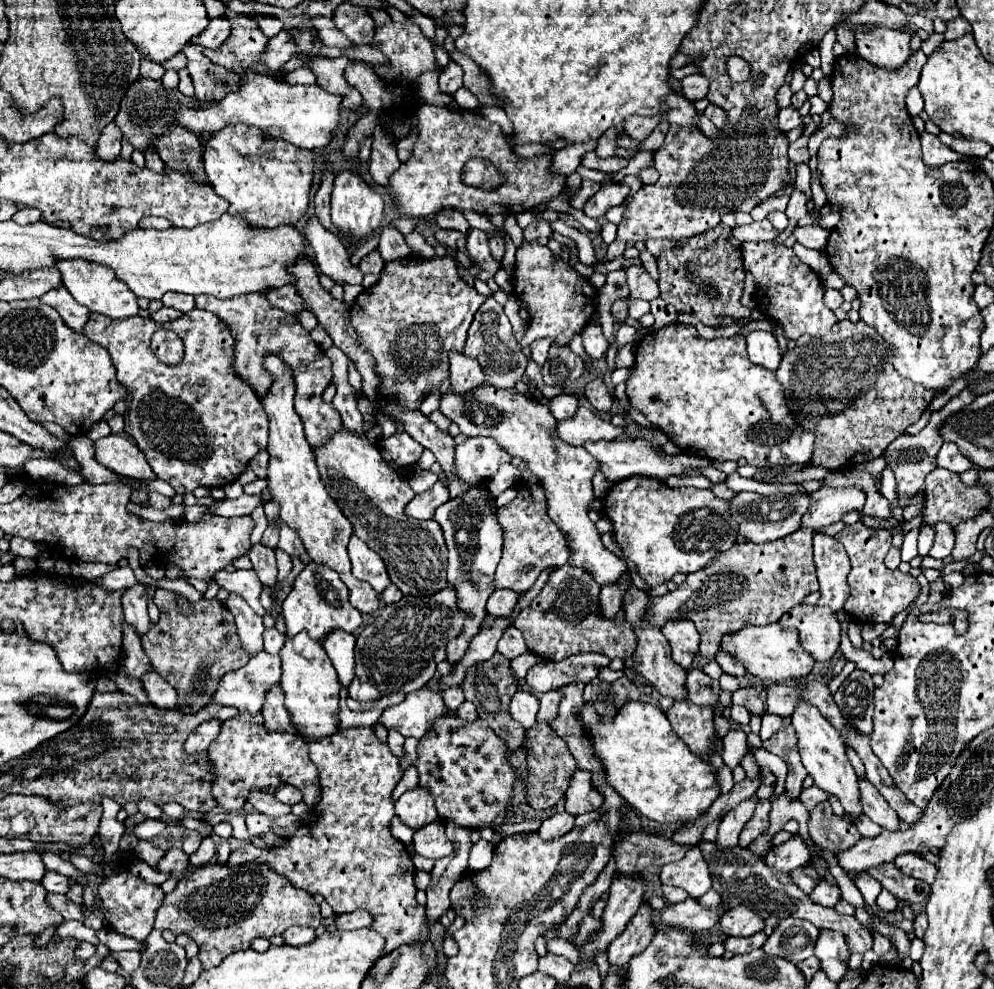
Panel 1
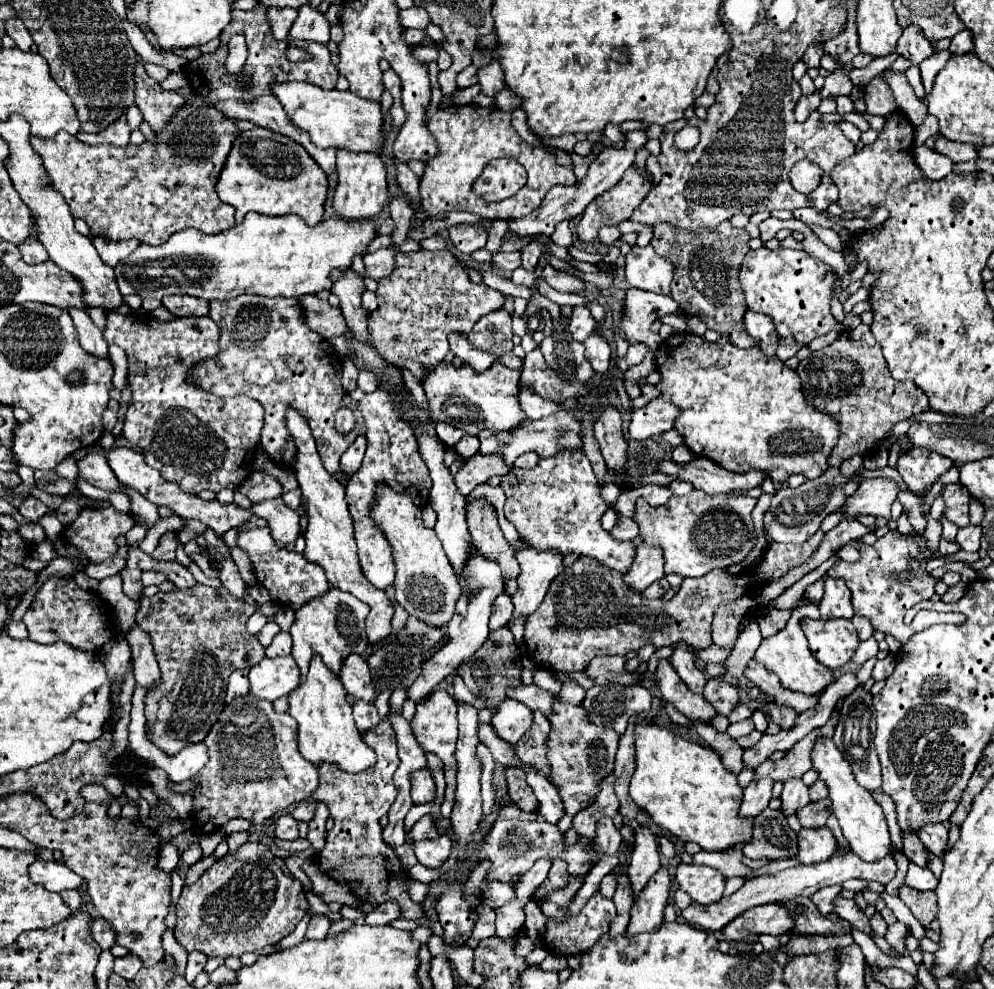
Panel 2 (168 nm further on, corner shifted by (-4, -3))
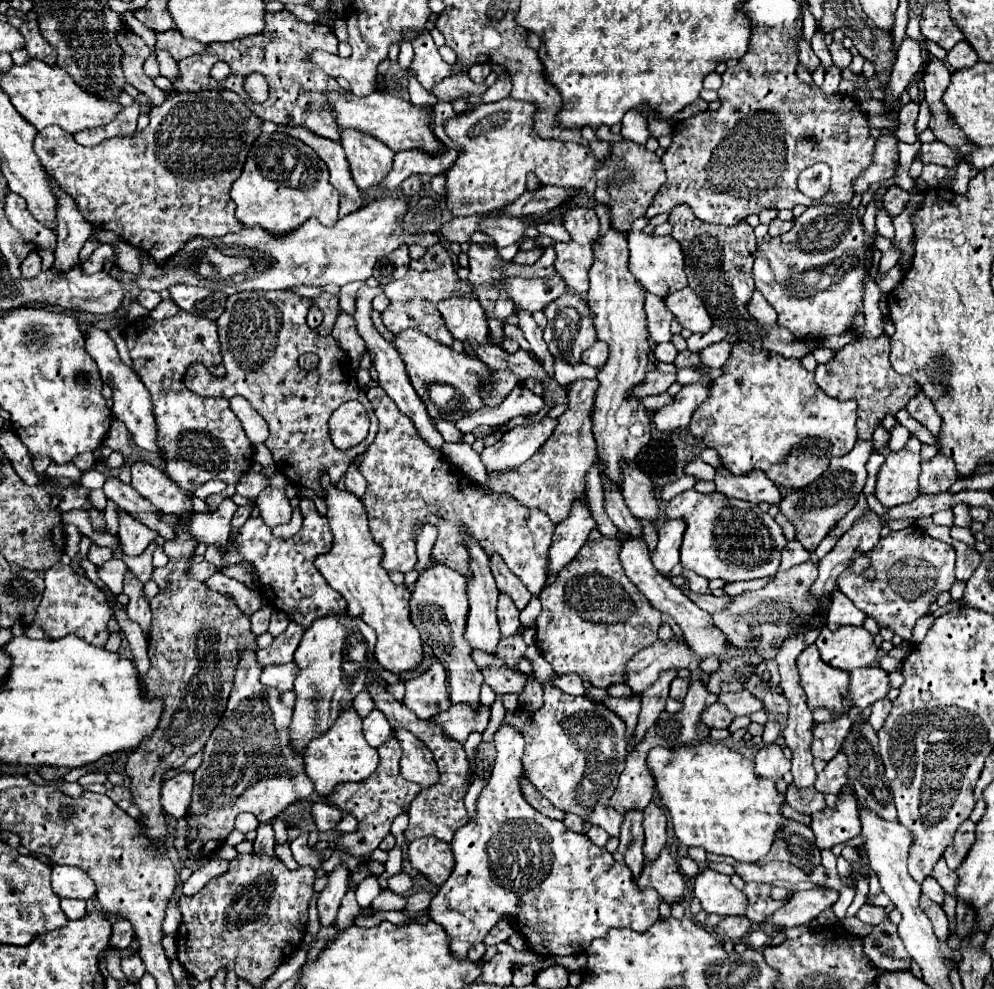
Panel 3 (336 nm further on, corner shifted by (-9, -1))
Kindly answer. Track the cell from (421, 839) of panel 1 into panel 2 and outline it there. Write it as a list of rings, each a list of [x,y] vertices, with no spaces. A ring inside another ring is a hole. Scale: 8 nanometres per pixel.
[[[443,834],[433,840],[415,842],[413,850],[415,850],[419,864],[423,864],[427,868],[439,868],[449,858],[449,854],[453,850],[453,842],[451,842],[449,834]]]

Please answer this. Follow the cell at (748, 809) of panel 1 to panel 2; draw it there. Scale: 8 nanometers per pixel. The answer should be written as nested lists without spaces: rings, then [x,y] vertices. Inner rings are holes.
[[[763,778],[759,782],[751,782],[745,788],[745,792],[743,792],[743,802],[741,802],[739,816],[741,818],[755,818],[757,814],[761,814],[769,806],[771,788],[773,788],[773,780],[771,778]]]

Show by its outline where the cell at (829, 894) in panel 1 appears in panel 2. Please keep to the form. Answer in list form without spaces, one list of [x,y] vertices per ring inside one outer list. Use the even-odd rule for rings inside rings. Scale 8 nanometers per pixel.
[[[837,894],[833,906],[835,906],[835,914],[841,916],[843,920],[851,922],[853,928],[857,928],[857,930],[861,930],[861,932],[865,932],[865,934],[871,934],[871,932],[873,932],[871,926],[869,926],[867,916],[857,908],[855,900],[847,900],[847,898],[843,898],[841,894]]]

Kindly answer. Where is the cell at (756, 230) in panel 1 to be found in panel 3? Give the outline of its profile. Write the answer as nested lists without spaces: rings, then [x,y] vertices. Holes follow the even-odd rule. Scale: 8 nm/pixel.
[[[776,218],[776,220],[772,220],[770,224],[768,224],[768,234],[770,236],[782,236],[782,234],[786,234],[790,228],[792,228],[792,222],[784,222],[784,220],[780,220],[780,218]]]

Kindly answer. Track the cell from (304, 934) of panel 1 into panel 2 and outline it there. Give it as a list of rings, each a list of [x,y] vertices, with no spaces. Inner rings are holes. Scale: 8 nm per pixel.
[[[315,914],[311,916],[311,922],[309,922],[309,928],[305,932],[305,940],[323,940],[327,936],[327,930],[329,930],[331,922],[327,916],[323,914]]]

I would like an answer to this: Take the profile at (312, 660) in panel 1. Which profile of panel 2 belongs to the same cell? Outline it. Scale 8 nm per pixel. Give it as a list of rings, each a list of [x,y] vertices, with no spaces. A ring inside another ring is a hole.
[[[313,658],[307,680],[289,694],[289,714],[297,720],[299,752],[313,764],[333,762],[345,772],[363,772],[375,764],[375,752],[361,740],[353,722],[351,704],[345,700],[347,692],[335,674],[323,666],[321,658]]]

